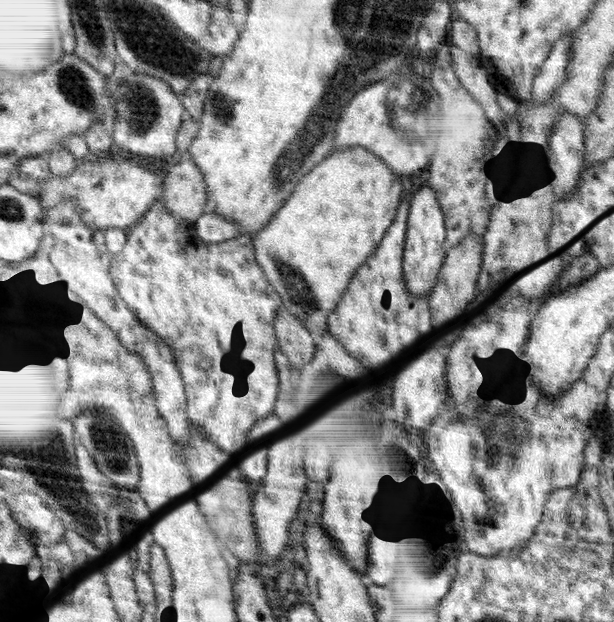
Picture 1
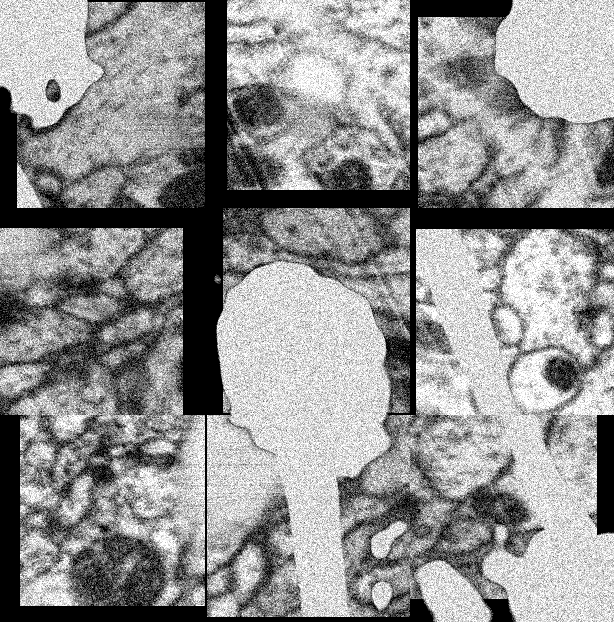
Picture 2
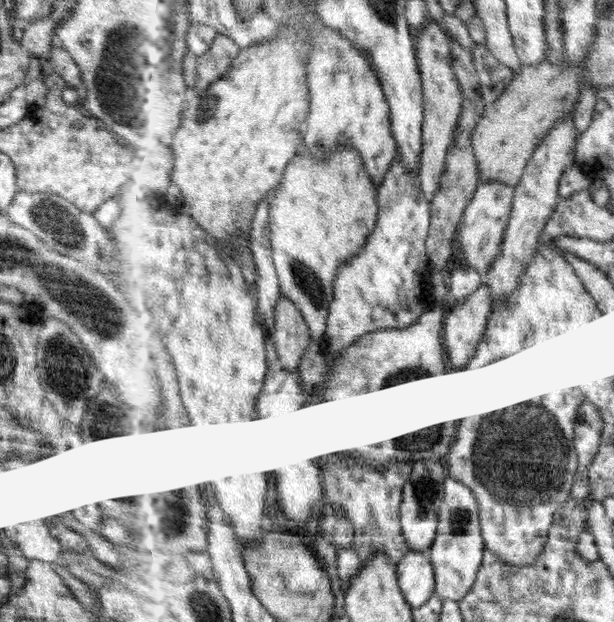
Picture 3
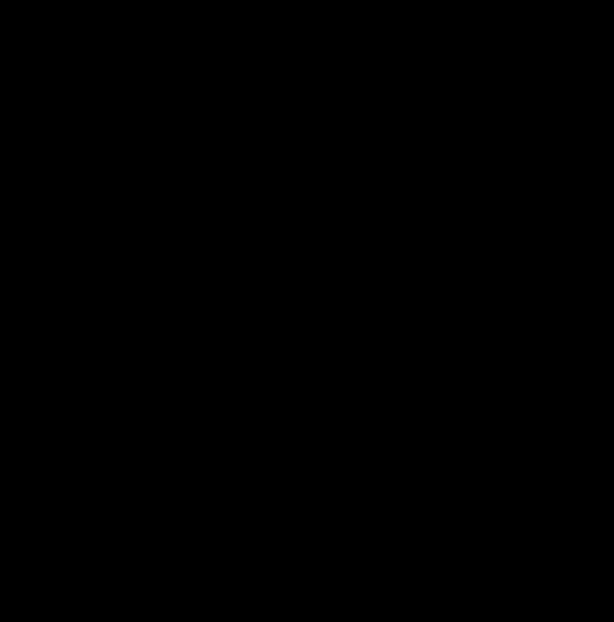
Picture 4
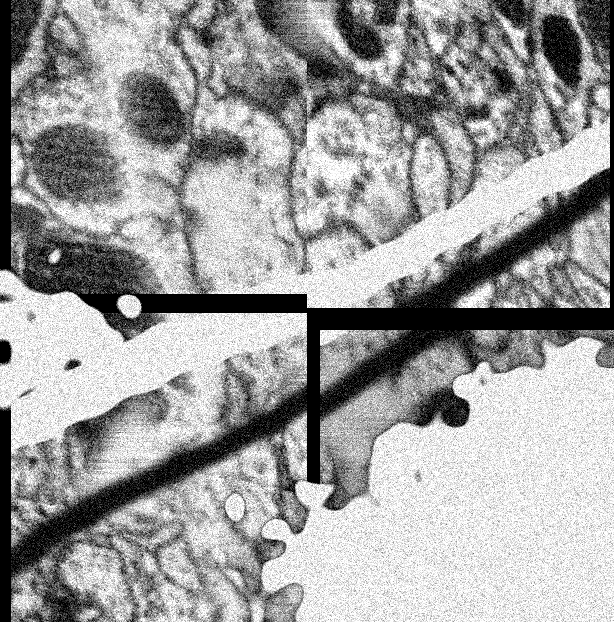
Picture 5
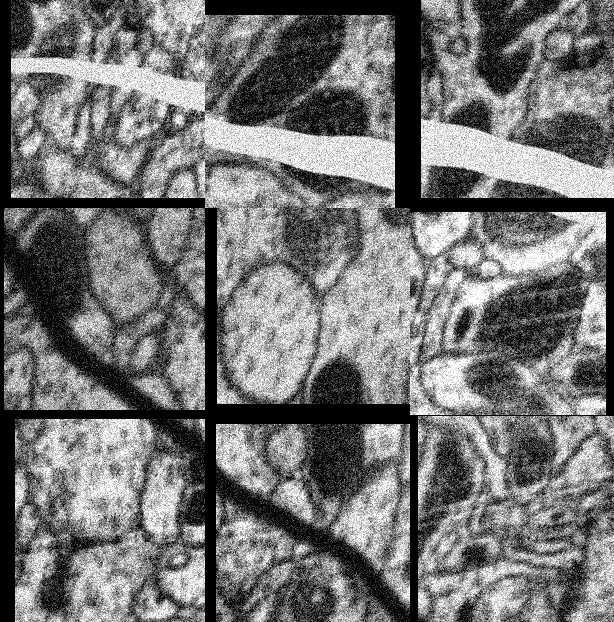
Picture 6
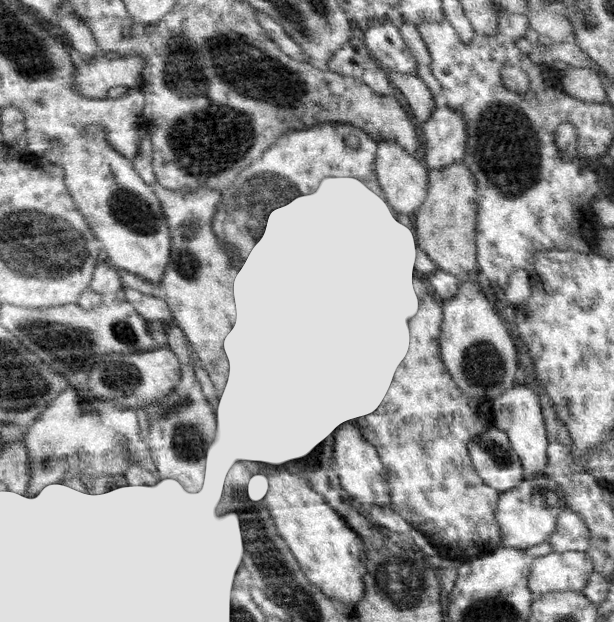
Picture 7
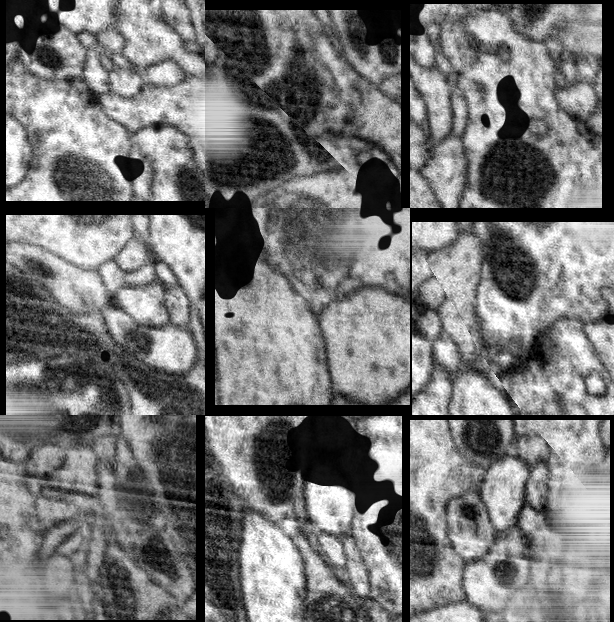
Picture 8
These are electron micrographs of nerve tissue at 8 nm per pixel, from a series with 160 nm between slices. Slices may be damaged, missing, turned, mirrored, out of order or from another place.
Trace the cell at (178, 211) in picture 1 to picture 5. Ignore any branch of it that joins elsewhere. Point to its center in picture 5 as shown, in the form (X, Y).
(160, 199)

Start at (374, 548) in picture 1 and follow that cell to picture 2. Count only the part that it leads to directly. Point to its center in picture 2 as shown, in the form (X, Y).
(435, 119)

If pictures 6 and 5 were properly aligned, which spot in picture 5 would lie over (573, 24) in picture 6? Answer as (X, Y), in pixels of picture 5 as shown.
(60, 26)

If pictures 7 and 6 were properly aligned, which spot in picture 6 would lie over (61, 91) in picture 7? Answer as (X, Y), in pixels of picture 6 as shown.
(496, 11)

